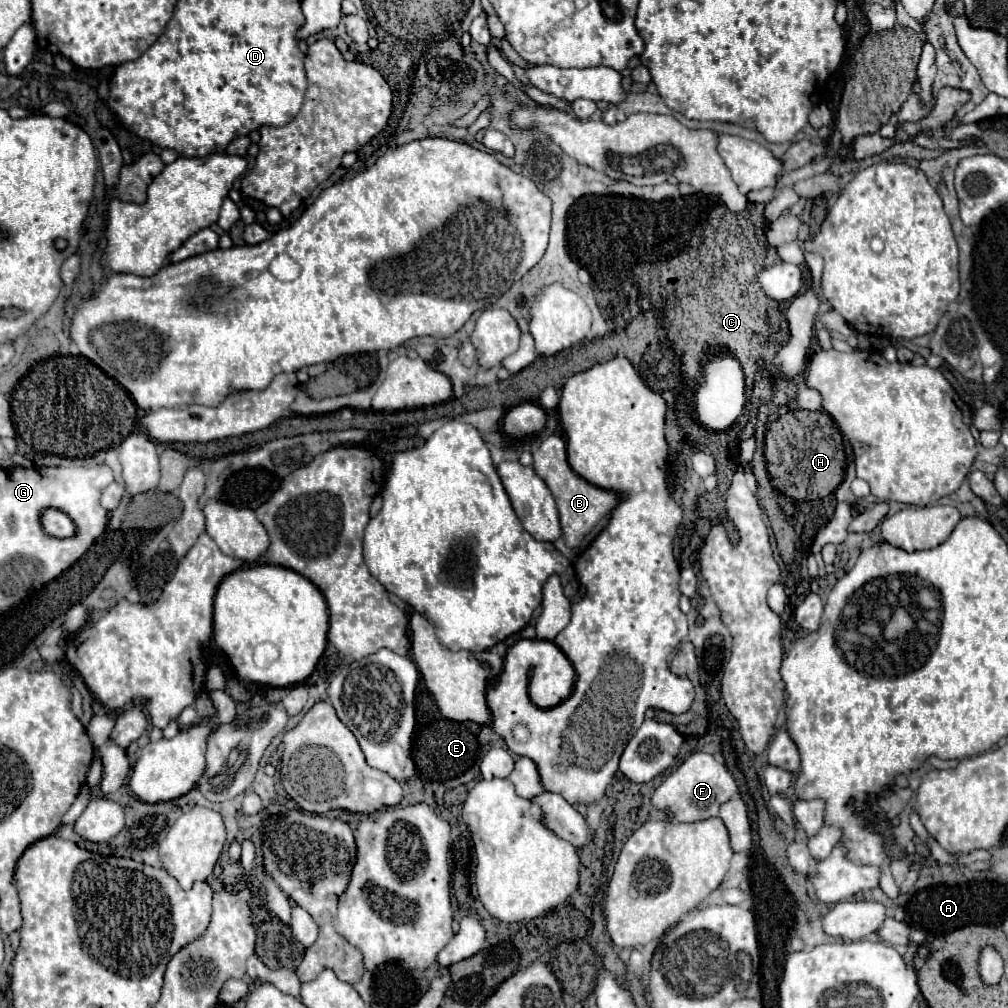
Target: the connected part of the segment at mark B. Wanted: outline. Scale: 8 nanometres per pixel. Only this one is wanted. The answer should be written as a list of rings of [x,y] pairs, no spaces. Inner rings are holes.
[[[551,435],[545,441],[541,441],[533,449],[533,469],[535,473],[547,483],[551,489],[557,509],[559,509],[559,519],[561,519],[561,529],[563,529],[563,539],[567,547],[579,547],[583,537],[597,525],[597,521],[605,515],[609,515],[615,505],[619,503],[617,493],[599,489],[585,479],[581,479],[567,463],[567,453],[565,453],[565,441],[559,435]]]

